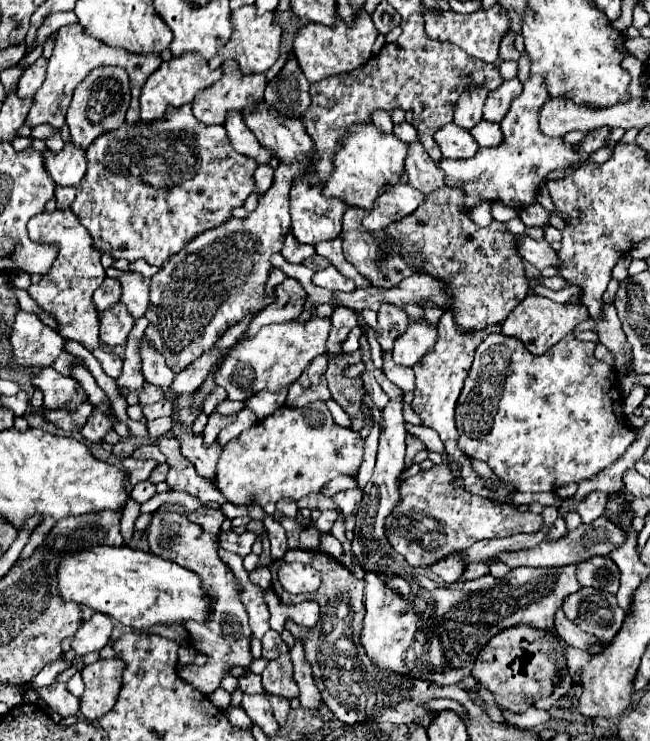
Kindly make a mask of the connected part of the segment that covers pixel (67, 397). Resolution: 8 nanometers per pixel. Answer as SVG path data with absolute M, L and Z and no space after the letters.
M44 367L34 371L32 379L34 387L40 387L44 391L44 407L46 409L62 409L74 411L78 403L86 403L88 395L82 389L80 381L74 377L64 377L62 373L54 371L52 367Z

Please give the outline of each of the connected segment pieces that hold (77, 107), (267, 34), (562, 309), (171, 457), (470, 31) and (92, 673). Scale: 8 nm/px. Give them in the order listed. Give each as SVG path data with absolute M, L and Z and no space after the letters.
M96 67L94 71L90 71L88 77L74 89L74 97L66 115L74 147L86 151L86 147L90 147L90 143L94 143L96 137L100 137L108 129L120 127L124 123L128 105L130 105L130 79L124 69Z
M248 5L248 7L240 7L236 11L232 11L232 21L234 21L234 33L232 33L230 41L218 51L216 57L212 57L208 61L208 65L212 69L216 69L222 65L224 59L234 59L234 61L238 61L240 71L244 75L262 73L262 71L270 69L278 59L278 43L280 43L280 27L274 23L274 15L272 13L258 15L256 7Z
M528 295L514 311L504 319L502 323L502 333L508 337L520 339L526 349L532 355L542 355L546 353L552 345L556 345L560 339L564 339L578 323L582 323L588 317L588 309L582 303L554 303L546 297L540 295Z
M162 437L158 441L158 447L166 453L166 463L170 465L166 483L174 491L184 491L196 499L200 499L204 505L210 503L210 499L220 499L220 503L226 503L226 497L222 497L222 491L218 491L216 483L210 483L210 479L202 479L196 471L190 459L182 457L178 451L176 439Z
M492 5L486 11L482 9L470 15L462 15L452 9L450 11L424 11L424 21L426 21L426 33L430 39L458 45L468 55L488 61L488 63L494 63L498 59L498 47L500 47L502 35L510 29L510 19L506 11L502 11L502 7L498 5Z
M100 659L82 669L86 691L80 699L80 713L88 721L96 721L112 711L122 685L122 669L124 663L118 659Z

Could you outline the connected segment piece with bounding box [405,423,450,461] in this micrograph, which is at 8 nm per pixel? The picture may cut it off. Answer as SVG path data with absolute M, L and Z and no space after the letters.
M405 423L405 425L407 432L416 435L416 437L426 445L426 449L430 449L430 451L438 451L440 455L444 455L446 461L450 459L448 453L446 453L446 449L444 449L444 443L440 441L440 435L438 435L434 429L424 427L424 425L411 425L409 423Z

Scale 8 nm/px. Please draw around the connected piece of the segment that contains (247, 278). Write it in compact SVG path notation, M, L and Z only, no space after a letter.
M280 163L278 169L274 171L272 187L260 197L258 207L252 213L248 213L244 219L232 217L226 225L196 235L194 239L190 239L190 243L186 243L186 247L178 255L172 255L162 265L162 269L152 277L150 307L144 313L150 325L146 327L144 337L156 351L162 351L166 365L174 373L180 373L204 351L212 349L212 345L218 341L218 337L222 337L222 333L230 325L236 325L248 313L258 313L276 301L276 291L266 293L266 283L272 271L270 259L274 253L282 249L284 237L290 231L290 187L300 171L302 167L298 163L294 165Z

